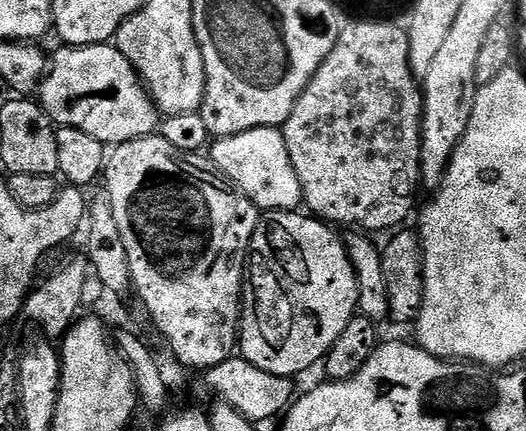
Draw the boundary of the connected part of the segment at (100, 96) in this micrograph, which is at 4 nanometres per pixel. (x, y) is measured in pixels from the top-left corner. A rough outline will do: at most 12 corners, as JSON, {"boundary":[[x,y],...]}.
{"boundary":[[64,45],[38,87],[57,128],[99,143],[161,126],[114,45]]}

